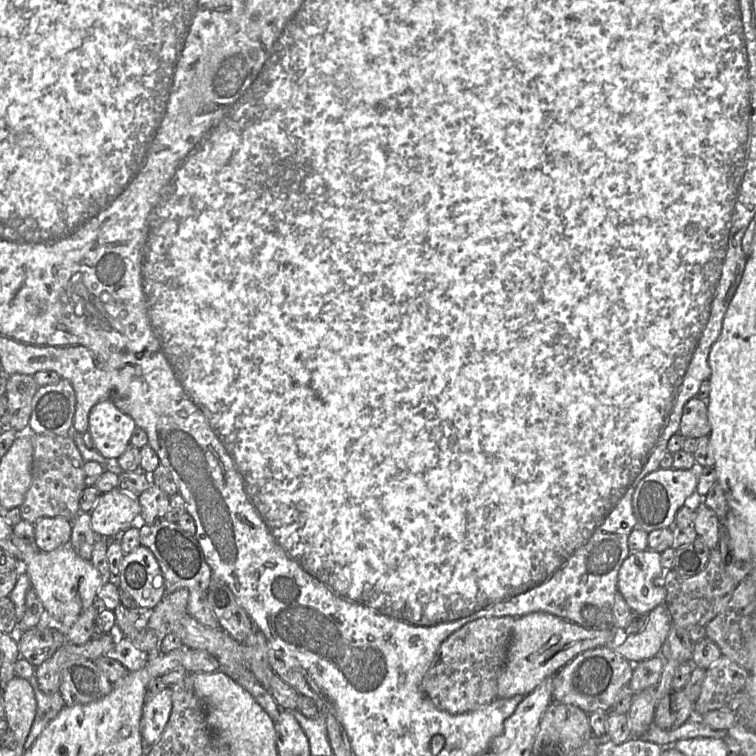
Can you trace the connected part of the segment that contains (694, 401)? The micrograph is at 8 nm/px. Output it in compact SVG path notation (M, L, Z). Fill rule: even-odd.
M697 396L691 398L683 409L679 433L683 437L700 439L710 433L708 401Z

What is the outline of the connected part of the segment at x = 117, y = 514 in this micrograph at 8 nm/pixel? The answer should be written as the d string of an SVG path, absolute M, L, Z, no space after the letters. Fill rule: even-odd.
M120 488L102 493L91 511L93 531L107 539L119 536L140 523L141 506L135 497Z

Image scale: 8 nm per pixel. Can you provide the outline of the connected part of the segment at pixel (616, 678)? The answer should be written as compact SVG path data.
M610 646L587 649L576 655L552 676L553 701L576 706L587 714L596 710L610 711L619 690L629 684L633 675L634 664L629 662Z

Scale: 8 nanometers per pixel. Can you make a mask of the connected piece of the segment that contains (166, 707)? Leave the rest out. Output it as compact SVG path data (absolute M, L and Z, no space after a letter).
M168 686L145 700L140 720L140 734L147 748L155 744L162 735L171 709L172 690Z

